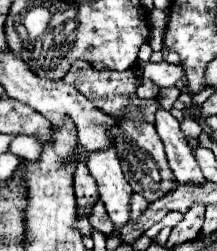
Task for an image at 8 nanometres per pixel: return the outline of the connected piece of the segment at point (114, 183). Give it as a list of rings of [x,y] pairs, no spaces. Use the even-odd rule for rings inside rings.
[[[76,148],[84,158],[90,174],[94,176],[100,188],[100,200],[106,206],[106,212],[114,226],[122,226],[130,220],[130,198],[132,186],[126,182],[120,160],[114,148],[100,150],[100,152],[86,152],[84,148]]]

